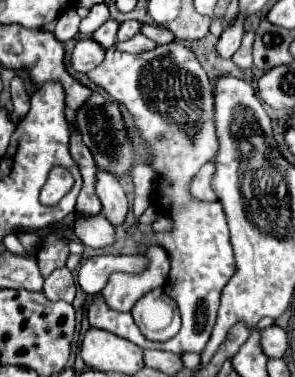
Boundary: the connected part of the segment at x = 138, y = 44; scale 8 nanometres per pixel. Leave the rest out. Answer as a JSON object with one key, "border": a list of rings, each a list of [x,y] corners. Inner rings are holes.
{"border":[[[136,34],[136,36],[127,41],[117,42],[115,46],[119,51],[131,54],[140,54],[142,52],[146,52],[146,50],[152,50],[152,48],[156,48],[156,42],[148,40],[144,34]]]}

